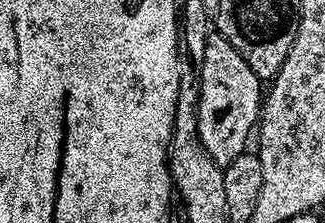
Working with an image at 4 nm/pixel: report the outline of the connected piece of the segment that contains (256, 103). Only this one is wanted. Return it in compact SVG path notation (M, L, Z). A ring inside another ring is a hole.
M218 34L208 35L205 42L205 54L197 61L197 68L199 68L199 73L197 73L199 137L209 158L213 158L213 162L217 162L220 166L225 166L229 162L233 162L233 158L237 158L242 152L248 151L247 139L250 136L252 139L253 133L256 131L261 119L261 105L265 100L264 93L262 91L259 93L261 81L257 74L253 74L253 70L249 70L249 62L245 62L245 58L241 58L241 54L237 54L237 50L233 50L231 43Z

